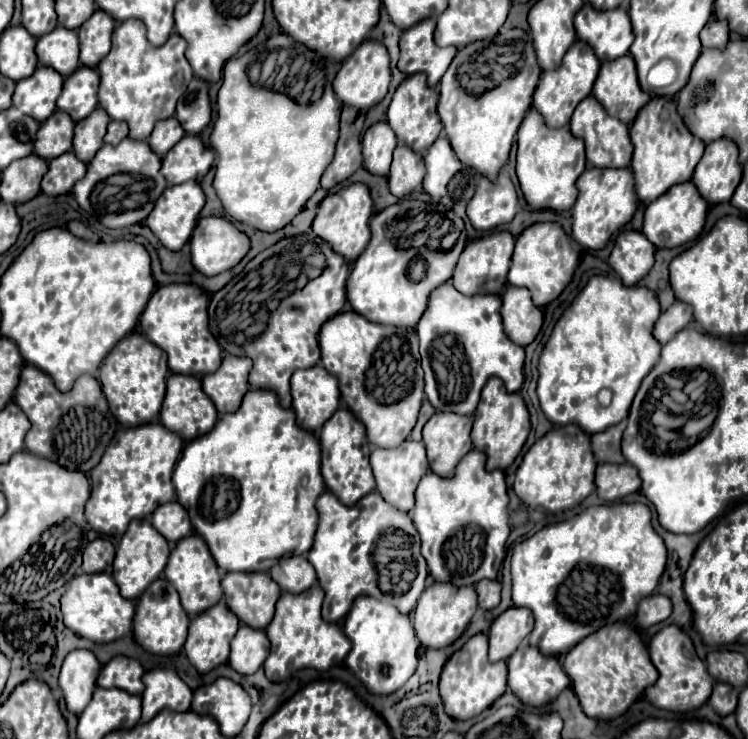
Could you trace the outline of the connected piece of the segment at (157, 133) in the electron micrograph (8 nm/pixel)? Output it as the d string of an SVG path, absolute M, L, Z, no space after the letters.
M175 117L165 119L165 121L157 121L155 129L151 133L151 137L147 139L147 143L151 145L151 149L163 157L173 145L179 143L179 139L185 135L183 127L179 125L179 121L175 121Z

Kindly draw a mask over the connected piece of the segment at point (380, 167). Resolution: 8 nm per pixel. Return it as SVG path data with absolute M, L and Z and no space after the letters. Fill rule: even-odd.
M387 123L371 125L363 137L363 159L365 159L363 167L373 175L387 177L395 145L397 137Z

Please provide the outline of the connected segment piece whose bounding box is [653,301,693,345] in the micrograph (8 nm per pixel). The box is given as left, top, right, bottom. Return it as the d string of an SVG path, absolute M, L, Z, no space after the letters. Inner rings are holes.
M675 301L665 313L661 313L661 317L655 321L653 325L653 337L665 345L667 341L671 341L671 337L681 331L683 327L687 327L693 321L693 309L683 303L683 301Z

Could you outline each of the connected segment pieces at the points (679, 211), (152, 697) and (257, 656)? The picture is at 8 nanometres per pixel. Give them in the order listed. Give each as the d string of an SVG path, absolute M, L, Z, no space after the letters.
M691 181L673 185L665 195L661 195L657 201L653 201L645 209L645 221L643 221L643 235L657 247L657 249L671 249L679 247L683 243L689 243L697 239L705 225L707 217L707 203L703 197L699 197L699 191Z
M153 669L143 675L145 691L143 699L143 717L141 723L151 721L159 711L171 709L177 713L189 711L191 689L181 681L173 669Z
M247 625L239 627L239 633L231 641L229 665L241 675L253 675L269 653L269 641L265 631L251 629Z

